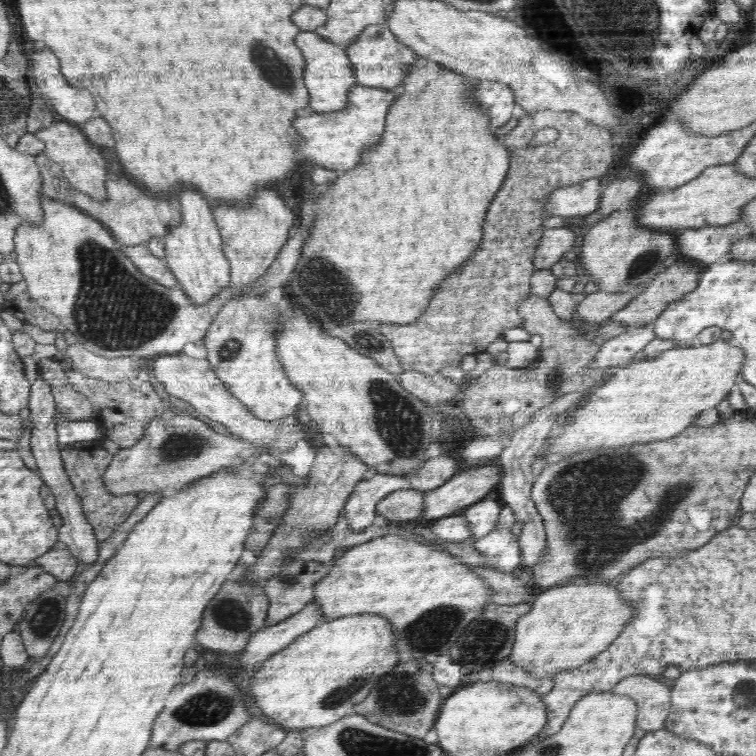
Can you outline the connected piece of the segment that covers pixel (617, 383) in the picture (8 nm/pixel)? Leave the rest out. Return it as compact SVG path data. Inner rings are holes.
M716 340L710 344L693 344L692 346L674 347L662 352L657 357L628 364L617 368L616 372L597 389L588 393L587 401L580 403L573 411L569 411L569 421L558 434L546 437L545 451L538 458L537 465L553 461L554 456L568 456L590 450L607 450L646 444L656 440L666 440L680 434L702 411L714 409L726 399L737 380L743 365L745 354L730 340Z

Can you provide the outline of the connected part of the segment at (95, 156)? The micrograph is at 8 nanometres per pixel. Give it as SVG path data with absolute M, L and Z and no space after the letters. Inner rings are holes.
M56 118L56 122L46 128L37 130L35 135L45 144L43 153L50 160L60 165L65 175L65 180L68 181L70 187L98 201L105 201L107 197L105 186L110 178L106 170L106 160L102 157L99 147L87 141L79 126Z

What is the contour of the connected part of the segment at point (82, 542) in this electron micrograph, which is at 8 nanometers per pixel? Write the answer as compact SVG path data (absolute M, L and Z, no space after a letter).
M39 374L38 378L31 384L31 392L29 401L27 402L28 410L30 410L29 420L33 427L31 428L30 446L31 452L36 459L38 473L41 479L51 488L53 492L60 517L62 517L63 526L59 529L59 540L67 545L73 557L82 561L85 565L91 565L98 560L98 544L100 543L94 537L94 531L90 527L90 523L86 517L80 504L80 498L72 486L68 473L65 471L63 460L61 457L61 446L58 442L58 431L56 428L55 400L51 393L50 385Z

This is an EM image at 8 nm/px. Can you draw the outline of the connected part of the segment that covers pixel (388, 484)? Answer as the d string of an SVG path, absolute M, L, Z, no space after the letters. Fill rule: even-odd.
M377 472L369 480L362 480L354 486L344 506L344 516L349 528L355 532L367 530L374 524L376 505L382 498L396 490L408 489L412 474L391 475Z

